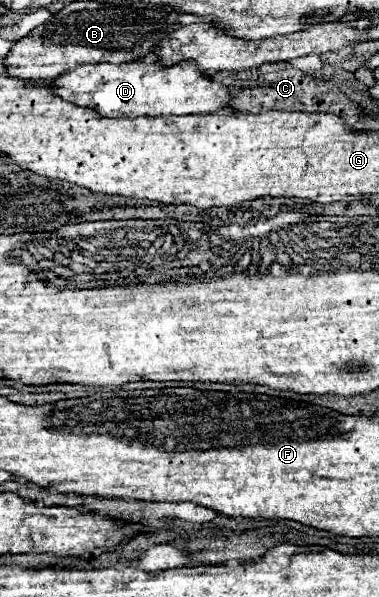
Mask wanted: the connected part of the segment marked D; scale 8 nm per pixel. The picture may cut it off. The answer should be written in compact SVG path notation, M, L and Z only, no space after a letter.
M179 62L163 68L155 64L87 64L77 70L67 70L49 82L51 92L75 106L87 106L107 118L137 118L137 116L181 116L181 114L211 114L227 108L231 96L219 82L205 78L195 62Z

